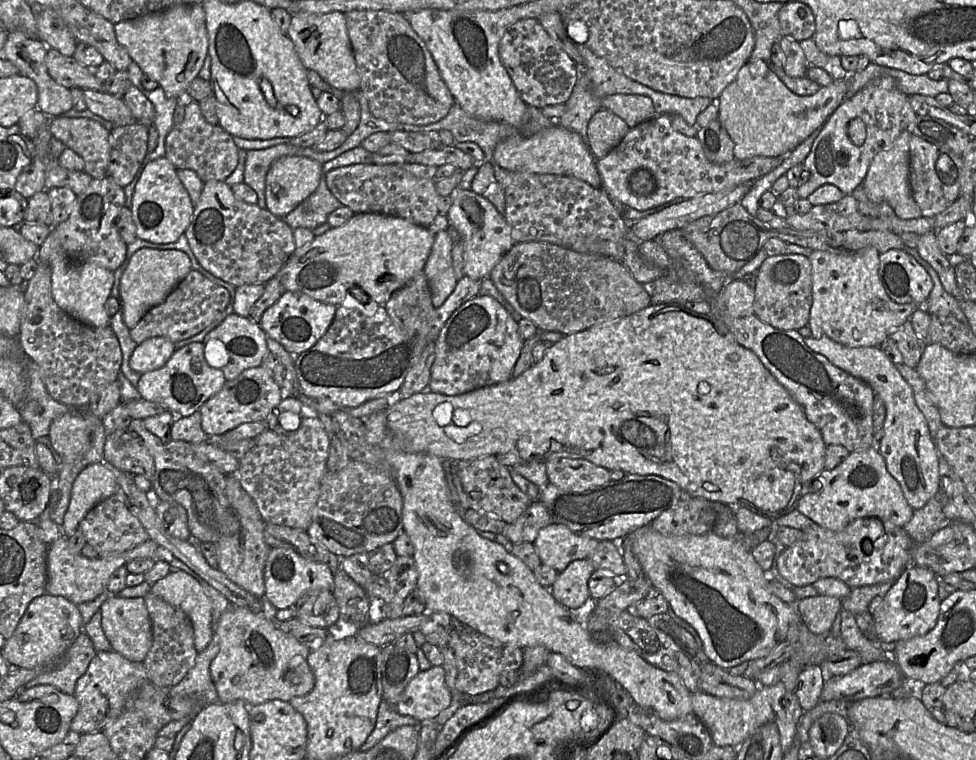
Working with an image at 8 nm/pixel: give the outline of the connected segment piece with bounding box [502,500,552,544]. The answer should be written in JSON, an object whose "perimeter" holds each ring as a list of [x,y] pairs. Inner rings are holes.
{"perimeter":[[[540,500],[532,502],[514,522],[506,525],[502,534],[514,543],[533,543],[538,533],[552,523],[547,507]]]}

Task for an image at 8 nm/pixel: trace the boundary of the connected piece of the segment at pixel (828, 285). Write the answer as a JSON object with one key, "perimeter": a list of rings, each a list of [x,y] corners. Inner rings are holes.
{"perimeter":[[[868,246],[860,250],[852,251],[851,253],[844,253],[844,254],[833,254],[821,250],[812,250],[811,254],[808,256],[812,268],[812,305],[810,309],[809,321],[807,324],[807,326],[809,326],[811,329],[812,338],[821,339],[823,337],[828,337],[831,340],[847,347],[858,347],[858,346],[879,347],[880,344],[885,339],[887,339],[894,330],[899,328],[907,320],[910,320],[911,315],[919,307],[913,303],[899,304],[894,302],[889,297],[879,277],[879,257],[880,257],[880,253],[876,248],[872,246]]]}

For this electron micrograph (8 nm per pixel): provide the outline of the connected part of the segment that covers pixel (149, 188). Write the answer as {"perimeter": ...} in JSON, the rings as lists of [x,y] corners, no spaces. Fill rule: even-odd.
{"perimeter":[[[164,157],[148,162],[135,186],[131,211],[137,237],[152,243],[176,242],[191,223],[194,204],[178,176],[178,169]]]}

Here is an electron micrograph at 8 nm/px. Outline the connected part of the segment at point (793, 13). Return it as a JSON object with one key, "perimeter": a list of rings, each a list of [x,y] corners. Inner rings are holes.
{"perimeter":[[[803,2],[784,3],[778,17],[783,36],[793,37],[800,42],[813,37],[815,34],[815,16],[811,8]]]}

